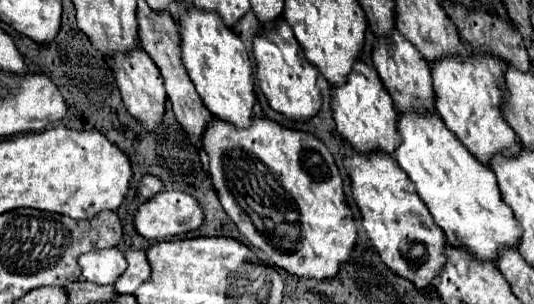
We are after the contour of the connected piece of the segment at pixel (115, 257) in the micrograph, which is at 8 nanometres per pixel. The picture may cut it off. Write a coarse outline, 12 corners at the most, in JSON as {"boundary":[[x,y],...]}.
{"boundary":[[118,248],[82,254],[84,280],[114,284],[126,270]]}

